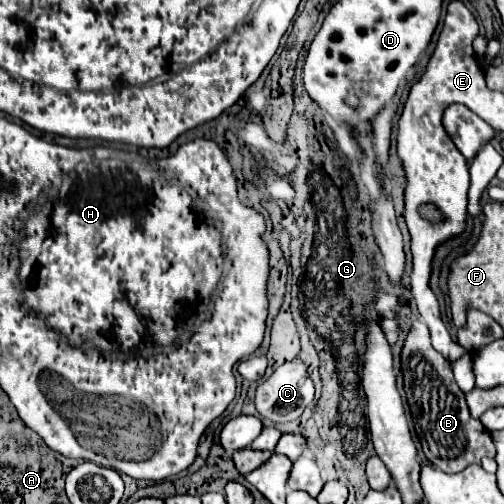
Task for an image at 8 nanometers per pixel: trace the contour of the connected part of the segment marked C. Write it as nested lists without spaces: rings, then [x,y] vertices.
[[[294,359],[288,361],[284,365],[280,365],[266,381],[262,381],[256,389],[256,409],[262,417],[274,421],[274,423],[286,423],[286,421],[294,421],[302,415],[304,407],[310,405],[314,399],[314,383],[308,375],[308,367],[304,361]]]

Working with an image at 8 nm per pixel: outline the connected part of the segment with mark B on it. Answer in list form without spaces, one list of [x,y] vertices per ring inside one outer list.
[[[422,321],[412,323],[400,353],[400,361],[406,401],[410,405],[414,429],[426,459],[444,473],[460,473],[468,465],[480,463],[480,459],[486,455],[488,433],[478,419],[470,417],[464,393],[456,387],[452,365],[432,347],[428,327]]]

